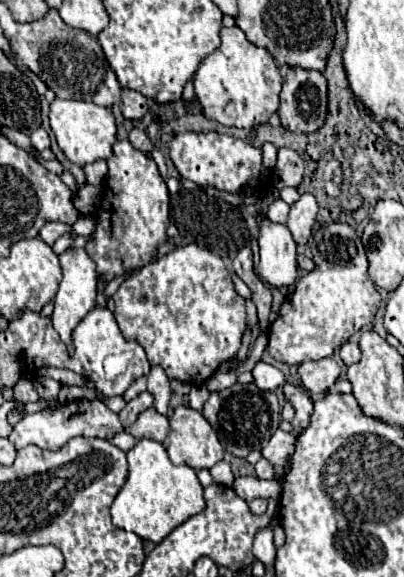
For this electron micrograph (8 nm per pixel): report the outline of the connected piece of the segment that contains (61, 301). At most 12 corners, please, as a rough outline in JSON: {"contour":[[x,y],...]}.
{"contour":[[60,254],[52,326],[74,354],[72,330],[96,306],[96,262]]}

